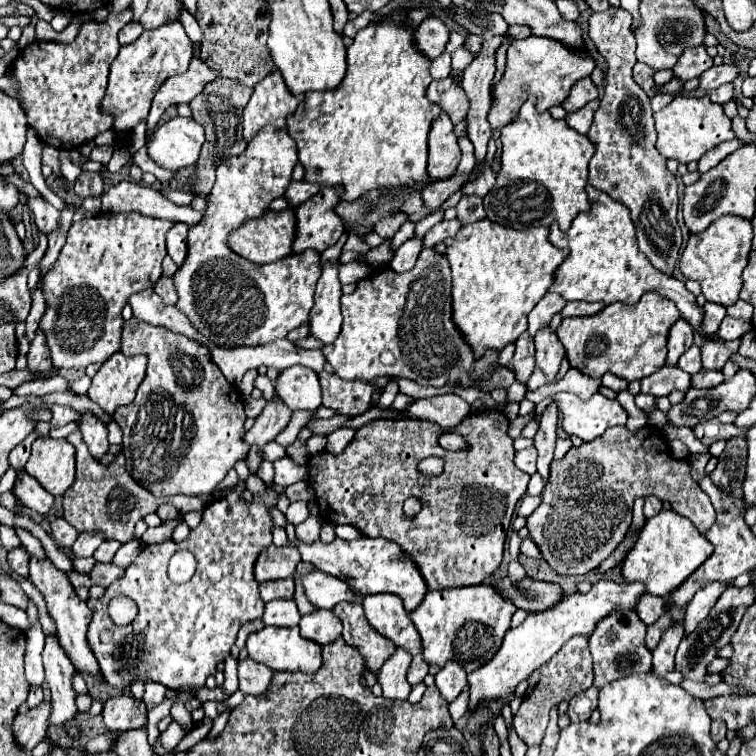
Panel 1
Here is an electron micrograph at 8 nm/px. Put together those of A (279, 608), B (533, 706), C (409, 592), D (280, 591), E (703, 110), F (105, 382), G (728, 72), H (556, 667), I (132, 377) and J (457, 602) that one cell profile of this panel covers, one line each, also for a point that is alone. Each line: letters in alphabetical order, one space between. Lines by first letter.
A
B H
C
D
E
F I
G
J

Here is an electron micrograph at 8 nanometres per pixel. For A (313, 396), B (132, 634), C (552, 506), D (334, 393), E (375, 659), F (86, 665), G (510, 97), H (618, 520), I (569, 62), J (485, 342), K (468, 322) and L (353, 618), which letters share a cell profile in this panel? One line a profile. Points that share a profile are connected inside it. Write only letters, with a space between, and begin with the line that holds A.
A
B
C H
D
E L
F
G I
J K

